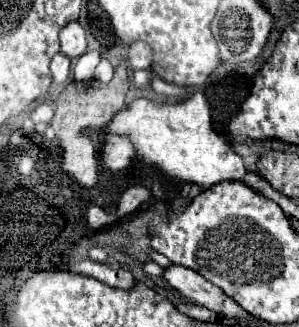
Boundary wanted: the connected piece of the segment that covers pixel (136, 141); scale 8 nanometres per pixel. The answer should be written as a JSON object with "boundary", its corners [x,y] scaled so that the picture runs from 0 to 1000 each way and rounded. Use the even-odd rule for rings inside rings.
{"boundary":[[[649,281],[635,300],[582,318],[455,300],[435,324],[375,355],[355,398],[368,410],[428,422],[455,459],[455,477],[482,502],[522,508],[548,532],[629,563],[656,563],[676,581],[749,550],[816,550],[823,538],[809,477],[783,465],[776,440],[742,410],[716,404],[702,324],[676,281]]]}

